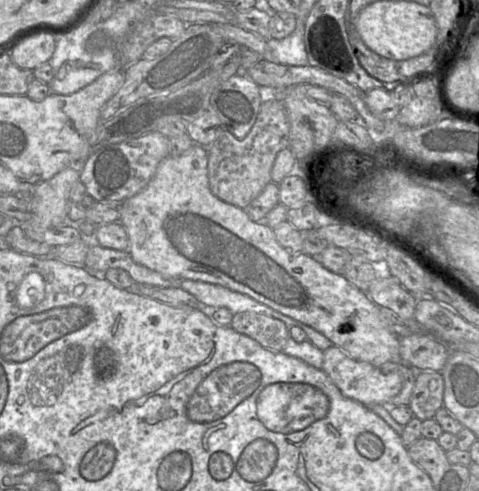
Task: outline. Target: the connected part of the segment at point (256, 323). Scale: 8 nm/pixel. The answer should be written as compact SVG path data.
M236 313L230 326L273 352L282 352L289 338L289 328L284 322L262 313Z

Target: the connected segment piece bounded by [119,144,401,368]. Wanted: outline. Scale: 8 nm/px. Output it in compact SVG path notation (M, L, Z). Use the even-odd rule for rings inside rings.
M194 144L182 155L164 158L146 187L122 202L119 222L129 237L128 252L142 266L177 281L202 281L245 294L311 326L355 360L379 368L387 362L401 362L400 337L384 325L379 307L367 293L352 285L343 275L325 268L317 257L289 251L279 244L271 227L254 222L244 209L212 193L208 178L208 151L201 145Z

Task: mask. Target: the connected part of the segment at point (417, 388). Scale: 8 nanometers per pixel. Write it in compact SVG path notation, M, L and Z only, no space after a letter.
M420 371L417 374L409 407L422 421L433 418L443 407L444 379L441 372Z

